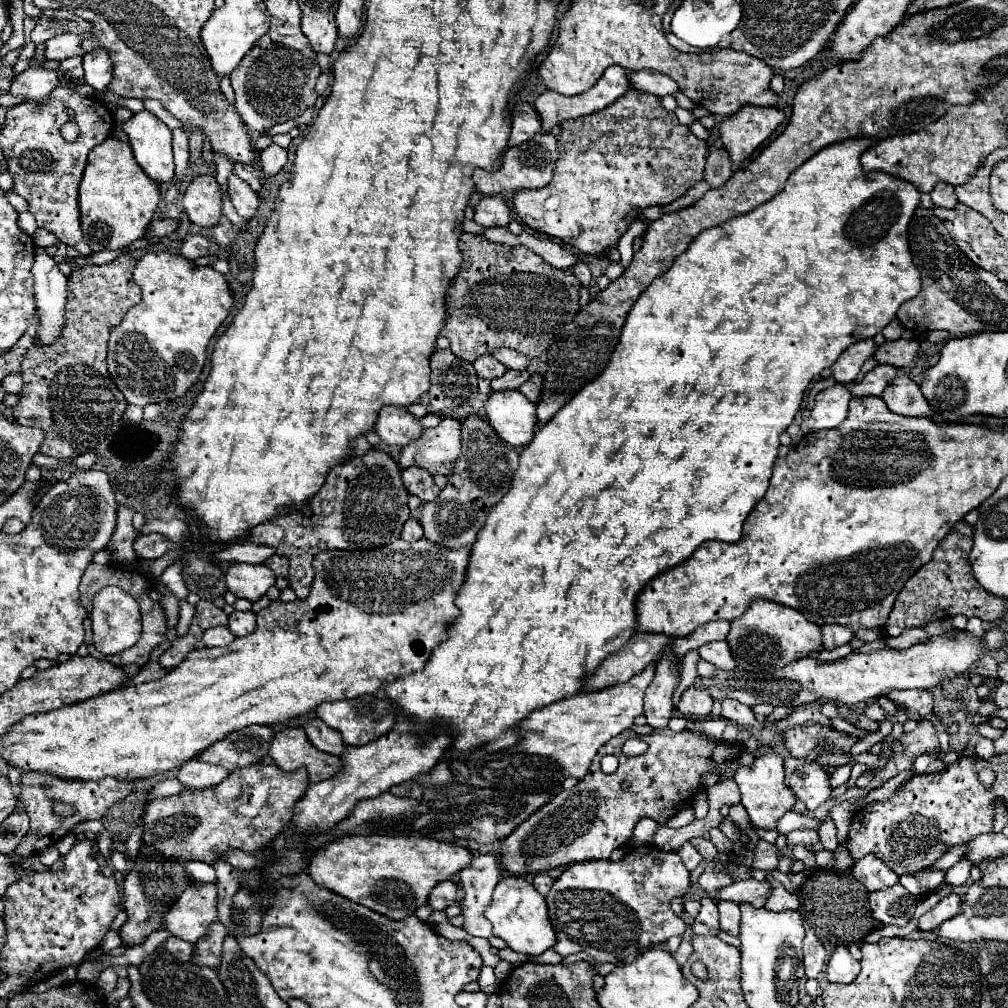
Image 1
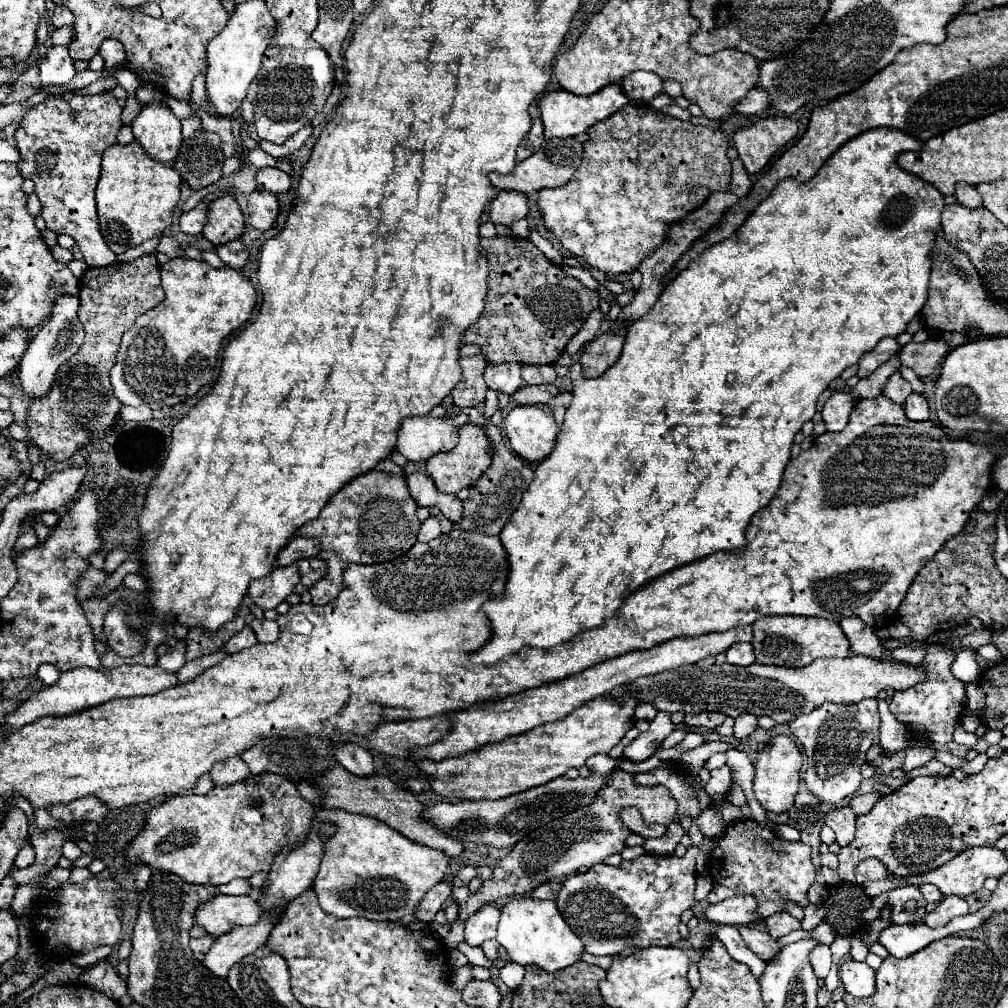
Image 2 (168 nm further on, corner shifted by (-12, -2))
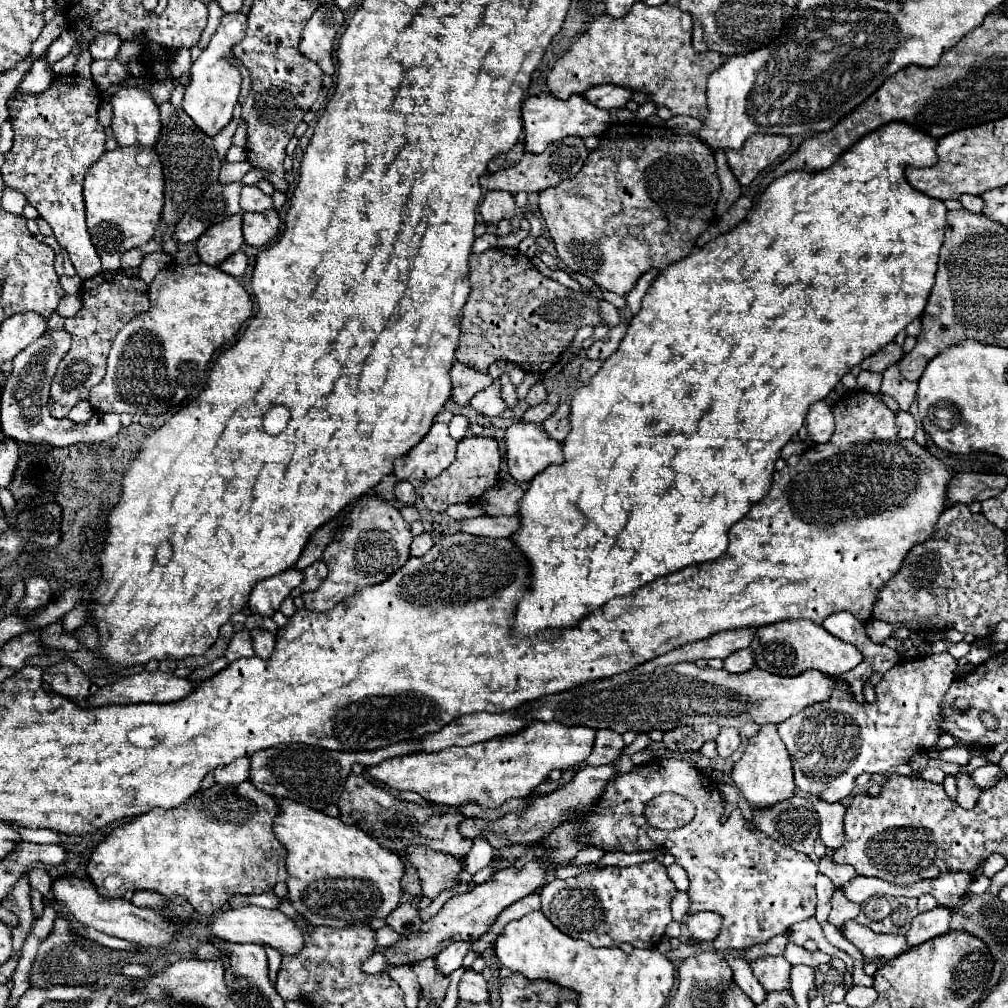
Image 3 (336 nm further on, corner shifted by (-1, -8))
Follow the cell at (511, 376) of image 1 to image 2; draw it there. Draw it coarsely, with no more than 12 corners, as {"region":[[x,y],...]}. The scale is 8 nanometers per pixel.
{"region":[[524,383],[512,393],[518,403],[548,403],[558,387]]}

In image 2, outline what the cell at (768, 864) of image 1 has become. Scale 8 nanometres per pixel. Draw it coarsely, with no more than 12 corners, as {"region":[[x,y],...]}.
{"region":[[774,913],[764,919],[772,939],[800,929],[790,913]]}

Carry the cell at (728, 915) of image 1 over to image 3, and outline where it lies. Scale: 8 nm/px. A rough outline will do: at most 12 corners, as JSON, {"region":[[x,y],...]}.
{"region":[[763,957],[751,965],[769,993],[791,987],[785,957]]}

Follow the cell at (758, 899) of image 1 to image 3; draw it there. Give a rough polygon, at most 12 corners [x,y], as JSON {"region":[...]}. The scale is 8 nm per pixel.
{"region":[[715,913],[687,917],[695,941],[713,941],[721,929]]}

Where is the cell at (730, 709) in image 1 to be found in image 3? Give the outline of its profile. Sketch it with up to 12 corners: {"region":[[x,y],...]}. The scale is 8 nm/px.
{"region":[[721,727],[717,743],[719,757],[727,759],[739,747],[739,731]]}

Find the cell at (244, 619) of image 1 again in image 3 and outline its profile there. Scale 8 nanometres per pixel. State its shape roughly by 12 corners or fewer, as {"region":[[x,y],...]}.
{"region":[[255,629],[255,655],[269,659],[275,649],[275,635],[267,629]]}

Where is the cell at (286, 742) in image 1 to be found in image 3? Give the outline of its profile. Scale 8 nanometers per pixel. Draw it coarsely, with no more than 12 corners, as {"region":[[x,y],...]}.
{"region":[[409,845],[431,901],[459,885],[463,867],[455,857]]}

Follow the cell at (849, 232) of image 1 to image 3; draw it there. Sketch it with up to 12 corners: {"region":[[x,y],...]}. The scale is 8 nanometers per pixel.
{"region":[[893,121],[661,269],[521,499],[513,631],[717,559],[917,319]]}

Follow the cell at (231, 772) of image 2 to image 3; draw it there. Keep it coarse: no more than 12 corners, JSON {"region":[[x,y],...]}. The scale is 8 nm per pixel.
{"region":[[237,759],[215,769],[221,785],[239,785],[249,779],[251,761]]}

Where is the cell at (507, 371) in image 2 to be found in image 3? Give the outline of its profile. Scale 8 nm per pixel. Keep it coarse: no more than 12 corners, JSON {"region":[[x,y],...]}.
{"region":[[501,375],[501,399],[513,407],[517,387],[509,375]]}

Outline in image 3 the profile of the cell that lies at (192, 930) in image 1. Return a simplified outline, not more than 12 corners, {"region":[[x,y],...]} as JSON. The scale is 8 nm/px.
{"region":[[277,909],[217,913],[211,935],[299,955],[301,927]]}

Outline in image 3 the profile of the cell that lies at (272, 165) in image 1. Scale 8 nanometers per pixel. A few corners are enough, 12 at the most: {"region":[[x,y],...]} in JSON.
{"region":[[259,187],[241,189],[241,209],[263,213],[273,207]]}

